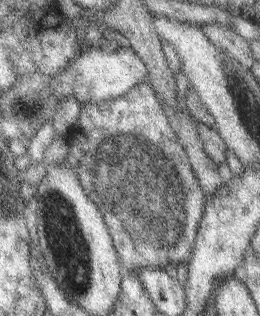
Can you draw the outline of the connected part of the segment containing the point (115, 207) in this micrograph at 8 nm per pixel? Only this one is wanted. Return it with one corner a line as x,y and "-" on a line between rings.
146,82
140,83
134,86
134,88
131,88
124,96
99,102
96,108
99,110
98,114
84,114
84,108
82,108
82,110
80,109
78,120
66,131
68,156
66,156
64,163
68,164
68,167
74,171
74,175
76,175
78,181
80,181
80,187
84,189
84,193
88,195
88,198
94,202
94,204
98,204
98,208
100,208
100,212
102,212
102,218
104,218
104,223
106,223
106,227
108,227
110,236
112,237
113,245
121,262
122,269
134,272
134,270
140,270
141,268
154,268
156,266
164,269
167,266
177,267
178,264
188,264
193,255
200,220
202,220
202,216
204,216
205,193
198,185
196,176
193,174
190,163
185,155
185,151
170,135
171,131
168,126
165,110
162,108
162,104
160,104
160,101
157,99
155,92

